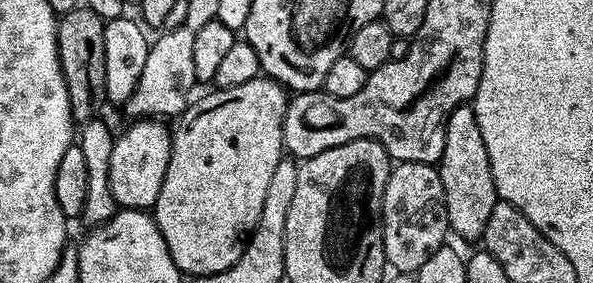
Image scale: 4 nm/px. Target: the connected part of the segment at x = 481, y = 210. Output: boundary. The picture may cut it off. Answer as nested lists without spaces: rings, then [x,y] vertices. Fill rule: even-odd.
[[[473,105],[457,106],[448,116],[442,161],[436,167],[443,181],[449,229],[462,238],[481,239],[488,216],[492,216],[492,208],[500,199],[492,180],[492,168],[488,164],[488,148],[484,148],[484,136],[480,132],[480,124],[476,124]]]

